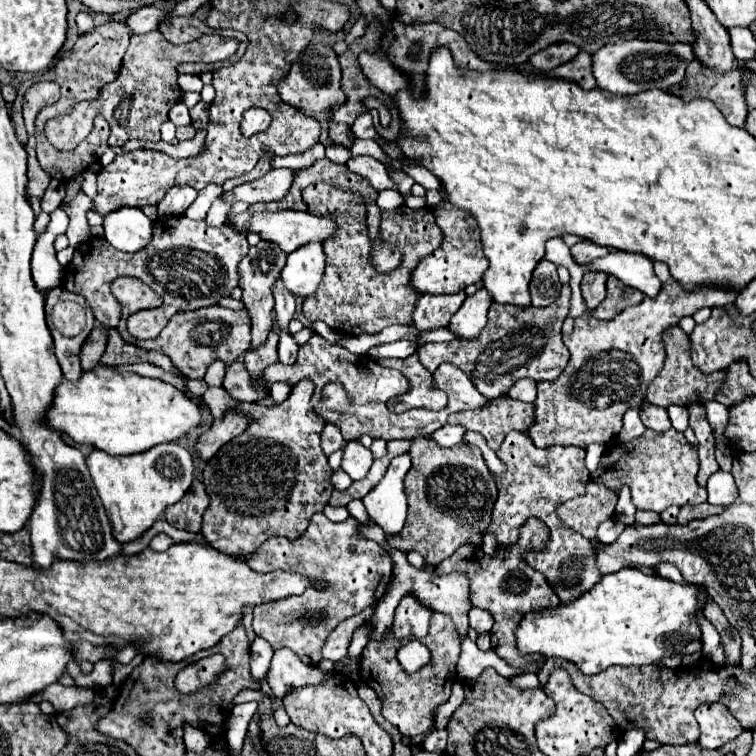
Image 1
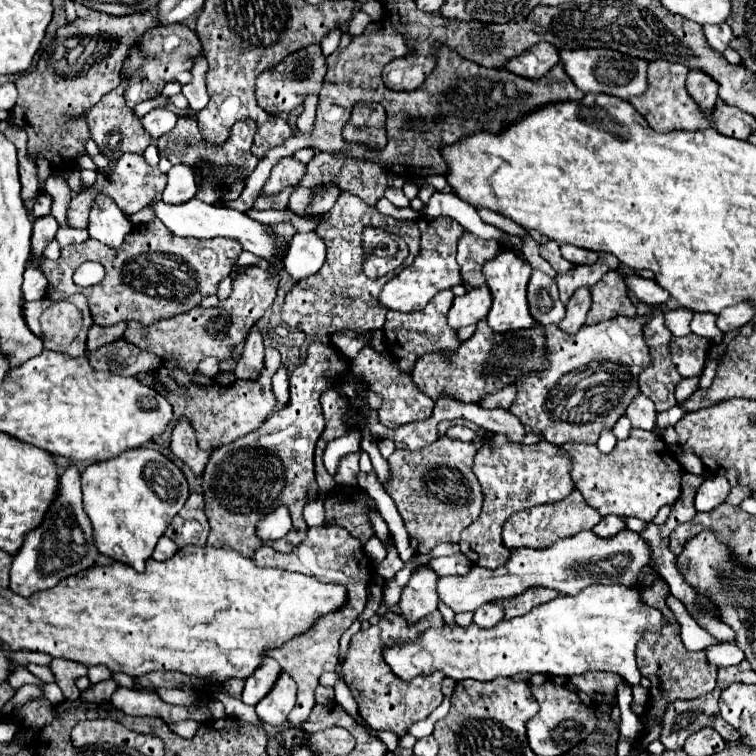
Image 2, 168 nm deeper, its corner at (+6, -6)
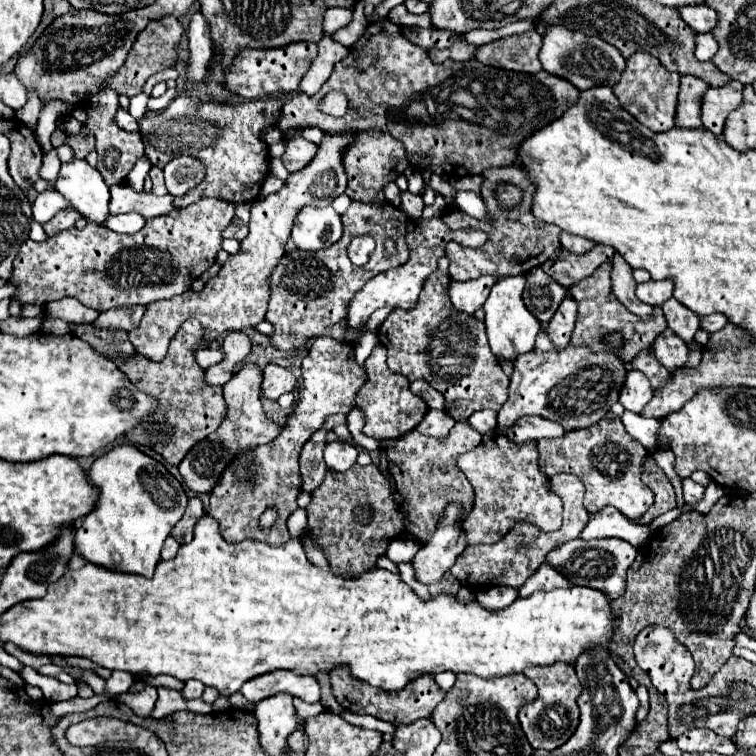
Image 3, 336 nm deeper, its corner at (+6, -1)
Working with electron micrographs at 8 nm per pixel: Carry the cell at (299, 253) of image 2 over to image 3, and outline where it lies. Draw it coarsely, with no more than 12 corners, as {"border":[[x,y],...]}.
{"border":[[304,207],[292,227],[298,249],[326,249],[342,237],[332,207]]}

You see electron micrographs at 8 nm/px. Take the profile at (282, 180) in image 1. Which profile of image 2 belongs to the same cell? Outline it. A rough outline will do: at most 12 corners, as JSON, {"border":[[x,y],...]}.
{"border":[[294,156],[278,160],[264,194],[296,186],[306,164]]}

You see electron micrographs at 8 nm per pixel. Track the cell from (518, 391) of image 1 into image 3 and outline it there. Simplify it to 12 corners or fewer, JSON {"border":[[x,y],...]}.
{"border":[[434,271],[378,329],[388,367],[466,421],[506,403],[484,323]]}

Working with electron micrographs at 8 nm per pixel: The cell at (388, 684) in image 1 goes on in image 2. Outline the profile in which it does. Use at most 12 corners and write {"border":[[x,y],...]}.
{"border":[[388,610],[352,636],[342,664],[360,716],[404,736],[442,704],[434,672],[402,682],[382,646],[442,626],[438,610],[408,624]]}

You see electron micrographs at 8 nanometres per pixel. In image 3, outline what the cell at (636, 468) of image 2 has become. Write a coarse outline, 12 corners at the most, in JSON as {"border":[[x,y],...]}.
{"border":[[616,417],[540,439],[546,475],[574,473],[584,505],[630,519],[654,505],[646,449]]}

